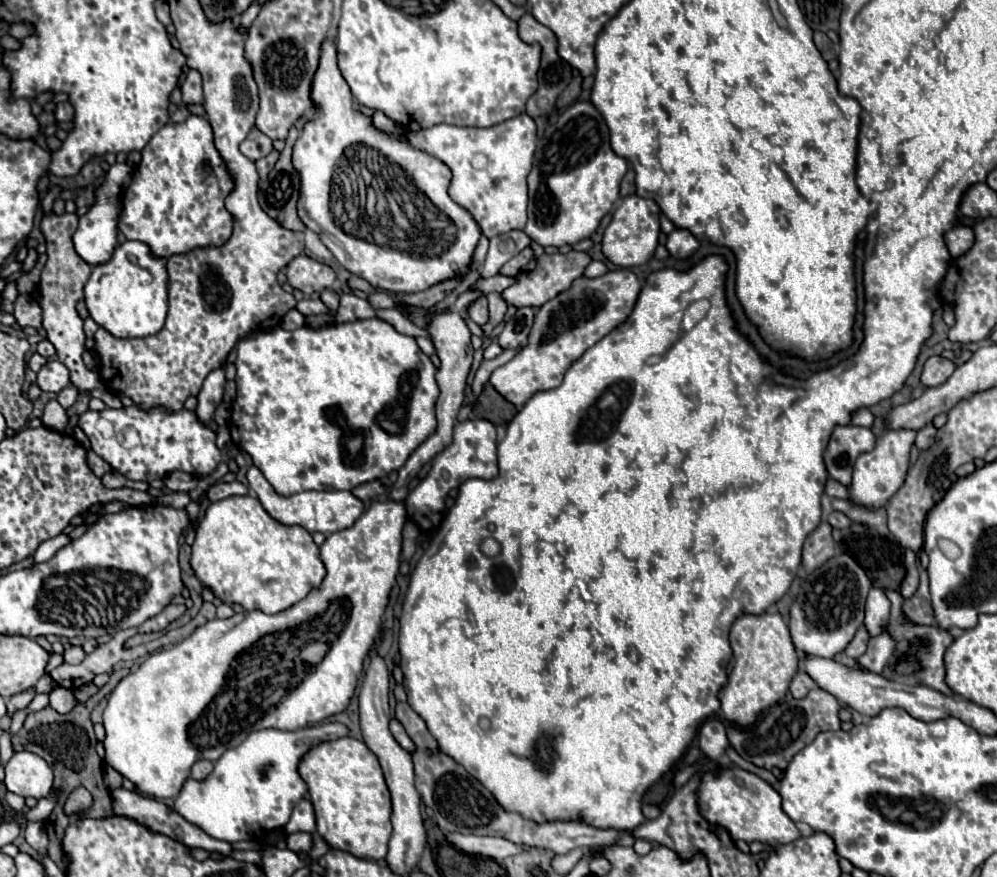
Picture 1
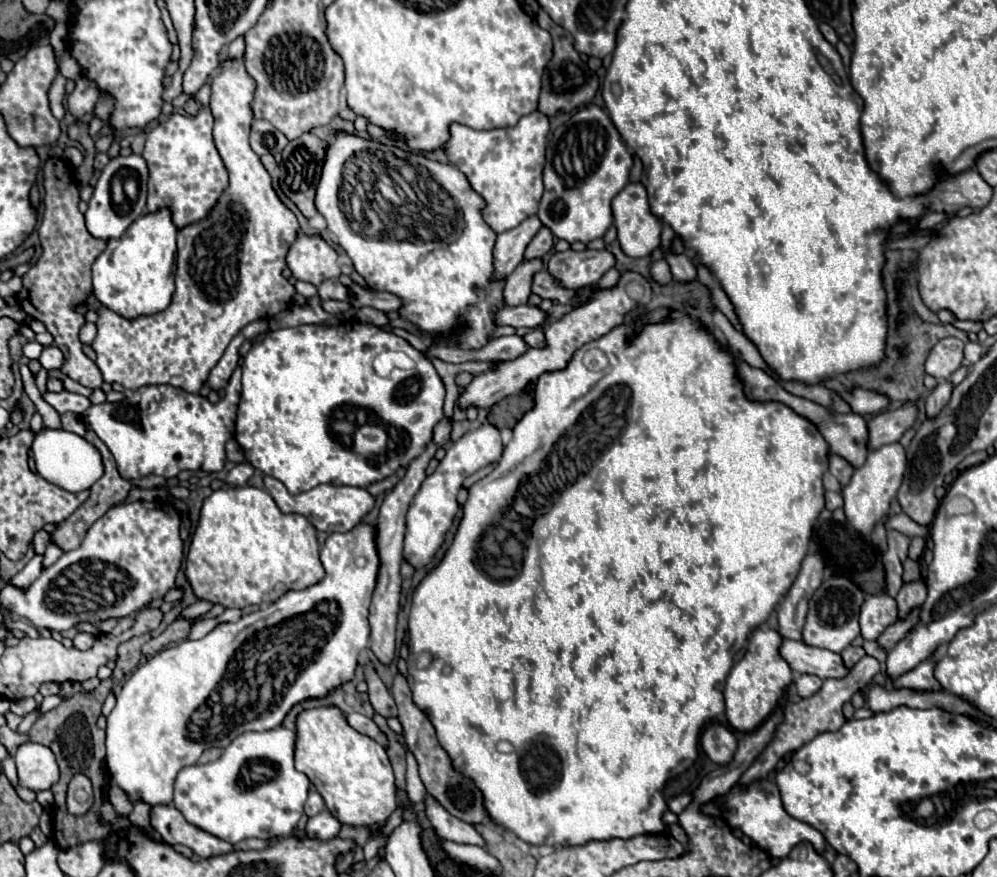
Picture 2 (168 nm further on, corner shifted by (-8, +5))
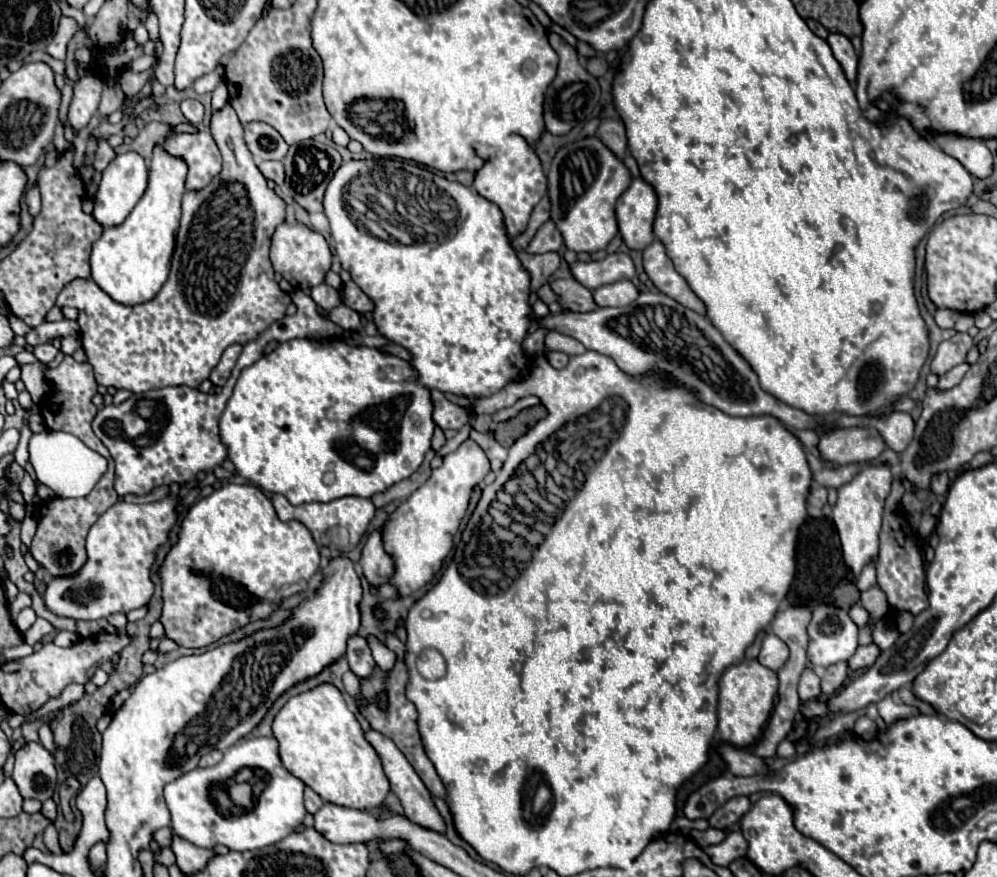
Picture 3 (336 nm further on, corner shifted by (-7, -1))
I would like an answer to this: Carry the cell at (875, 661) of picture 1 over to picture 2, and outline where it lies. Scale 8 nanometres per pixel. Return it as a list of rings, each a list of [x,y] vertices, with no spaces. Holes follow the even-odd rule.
[[[865,656],[861,658],[849,672],[847,678],[843,680],[825,680],[821,690],[809,698],[803,698],[799,702],[791,702],[783,708],[783,720],[779,722],[771,742],[765,746],[765,750],[757,756],[757,760],[749,766],[749,770],[741,776],[739,784],[749,784],[751,780],[757,780],[757,778],[763,778],[767,776],[775,766],[777,766],[777,760],[785,758],[787,754],[795,752],[797,748],[801,748],[803,744],[807,744],[809,740],[813,740],[819,732],[827,732],[827,730],[839,730],[843,724],[845,724],[845,716],[843,716],[843,704],[851,700],[851,696],[863,688],[867,682],[871,682],[871,678],[881,670],[881,664],[877,658],[873,656]]]

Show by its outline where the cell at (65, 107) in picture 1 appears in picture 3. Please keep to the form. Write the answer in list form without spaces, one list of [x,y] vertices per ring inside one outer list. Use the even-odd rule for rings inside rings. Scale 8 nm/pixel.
[[[84,76],[74,86],[74,98],[70,104],[68,120],[74,130],[88,126],[92,114],[98,110],[102,94],[102,80],[98,76]]]

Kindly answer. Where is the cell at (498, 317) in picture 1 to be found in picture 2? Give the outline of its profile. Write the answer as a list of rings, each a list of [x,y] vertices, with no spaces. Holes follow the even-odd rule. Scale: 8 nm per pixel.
[[[541,260],[521,262],[519,268],[515,268],[515,272],[505,280],[505,288],[503,288],[505,304],[509,306],[527,304],[527,298],[531,294],[531,276],[541,268],[543,268]]]

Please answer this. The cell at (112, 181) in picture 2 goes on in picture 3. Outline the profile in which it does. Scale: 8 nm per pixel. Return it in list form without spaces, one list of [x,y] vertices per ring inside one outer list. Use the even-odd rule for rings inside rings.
[[[124,152],[118,154],[102,172],[102,182],[96,194],[96,204],[94,204],[94,218],[102,226],[116,226],[118,222],[124,222],[126,214],[136,206],[138,198],[142,198],[146,190],[146,160],[138,152]]]

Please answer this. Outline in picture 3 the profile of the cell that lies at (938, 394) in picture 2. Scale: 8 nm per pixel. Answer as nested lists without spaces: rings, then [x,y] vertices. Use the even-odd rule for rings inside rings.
[[[962,362],[958,366],[954,366],[950,372],[946,372],[944,376],[940,376],[940,382],[938,382],[938,388],[940,390],[948,390],[948,388],[954,388],[962,378],[964,374],[970,370],[970,364],[968,362]]]

